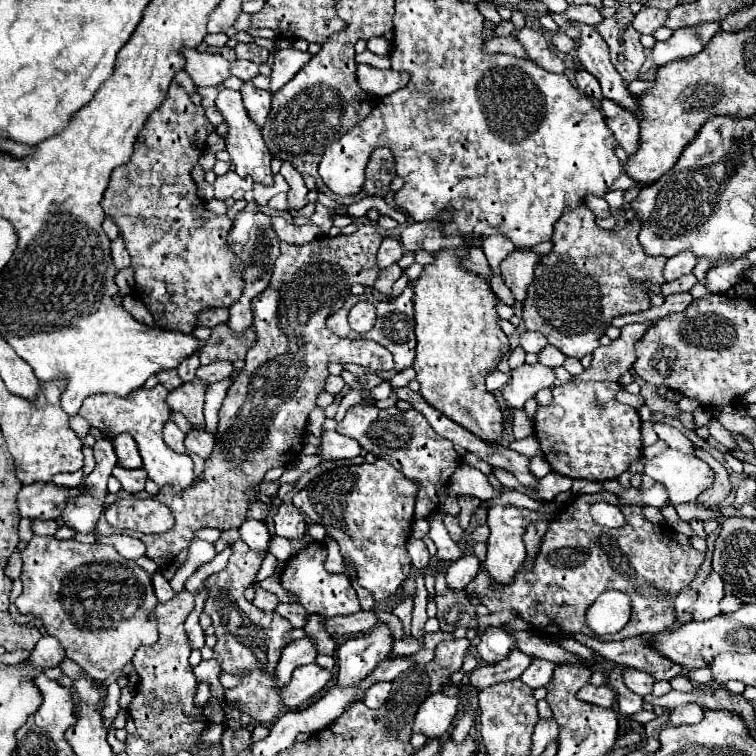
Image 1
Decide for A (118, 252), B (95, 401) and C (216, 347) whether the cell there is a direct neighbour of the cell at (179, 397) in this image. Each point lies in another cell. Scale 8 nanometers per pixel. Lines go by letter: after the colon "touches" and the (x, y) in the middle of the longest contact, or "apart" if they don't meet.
A: apart
B: touches (166, 403)
C: apart

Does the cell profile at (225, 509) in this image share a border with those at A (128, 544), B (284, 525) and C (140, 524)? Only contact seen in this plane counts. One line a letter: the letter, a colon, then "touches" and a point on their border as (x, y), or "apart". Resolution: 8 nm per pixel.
A: touches (138, 539)
B: apart
C: touches (154, 532)

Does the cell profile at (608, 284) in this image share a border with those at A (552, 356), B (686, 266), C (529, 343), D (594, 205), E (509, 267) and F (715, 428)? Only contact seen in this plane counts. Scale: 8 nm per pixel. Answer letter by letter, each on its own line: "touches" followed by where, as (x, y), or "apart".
A: touches (558, 348)
B: touches (662, 271)
C: touches (539, 332)
D: touches (589, 210)
E: touches (532, 280)
F: apart

